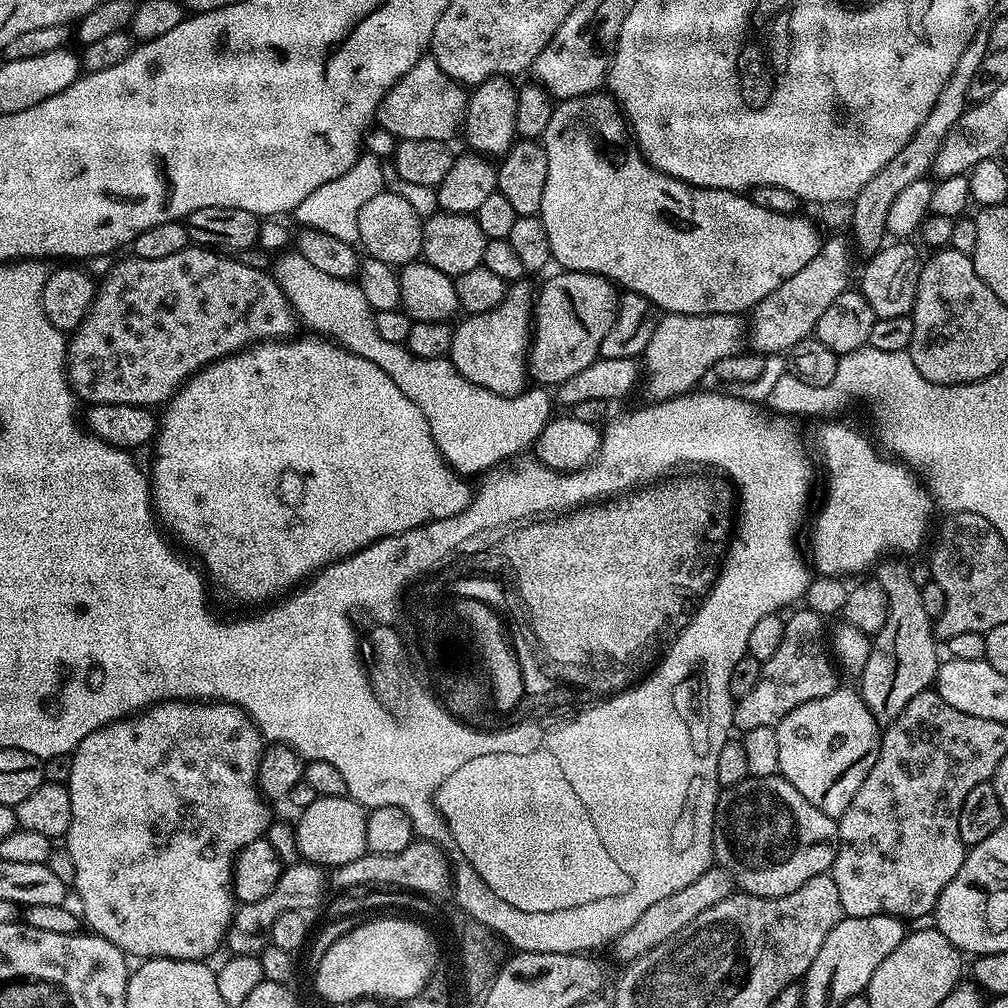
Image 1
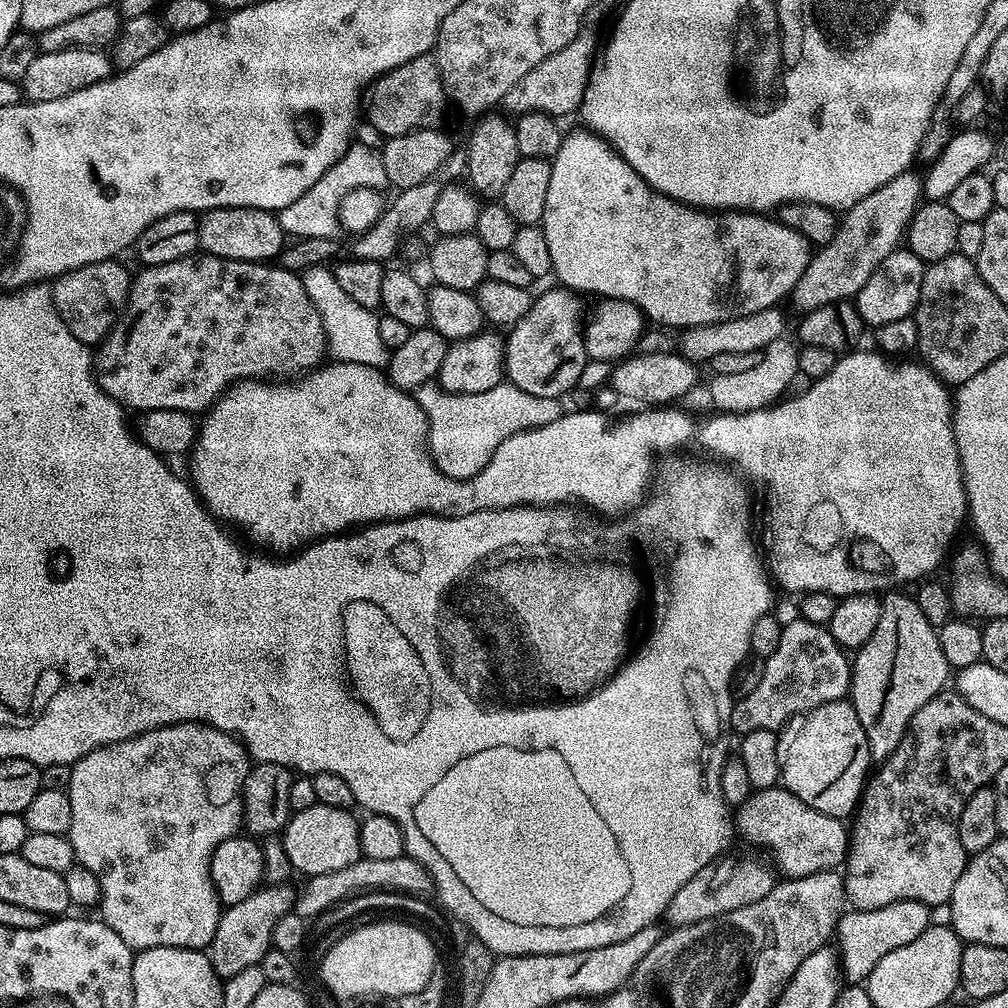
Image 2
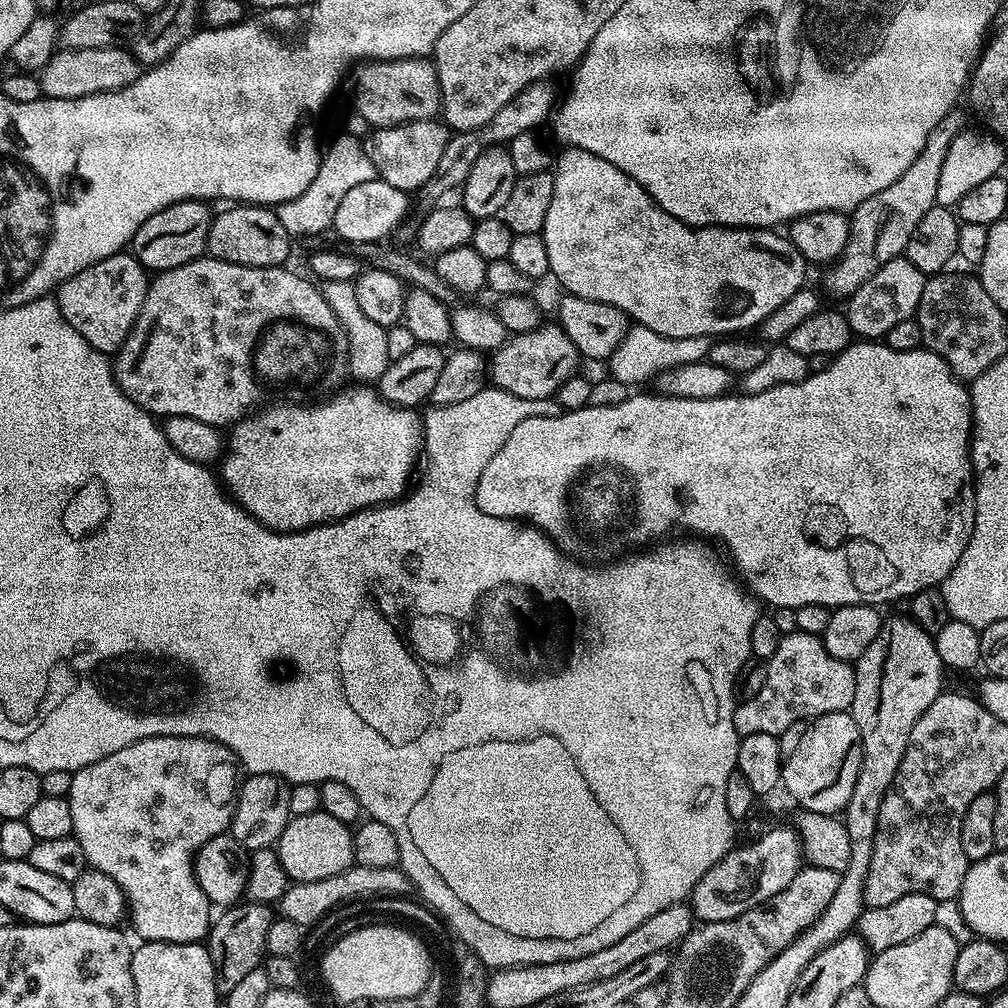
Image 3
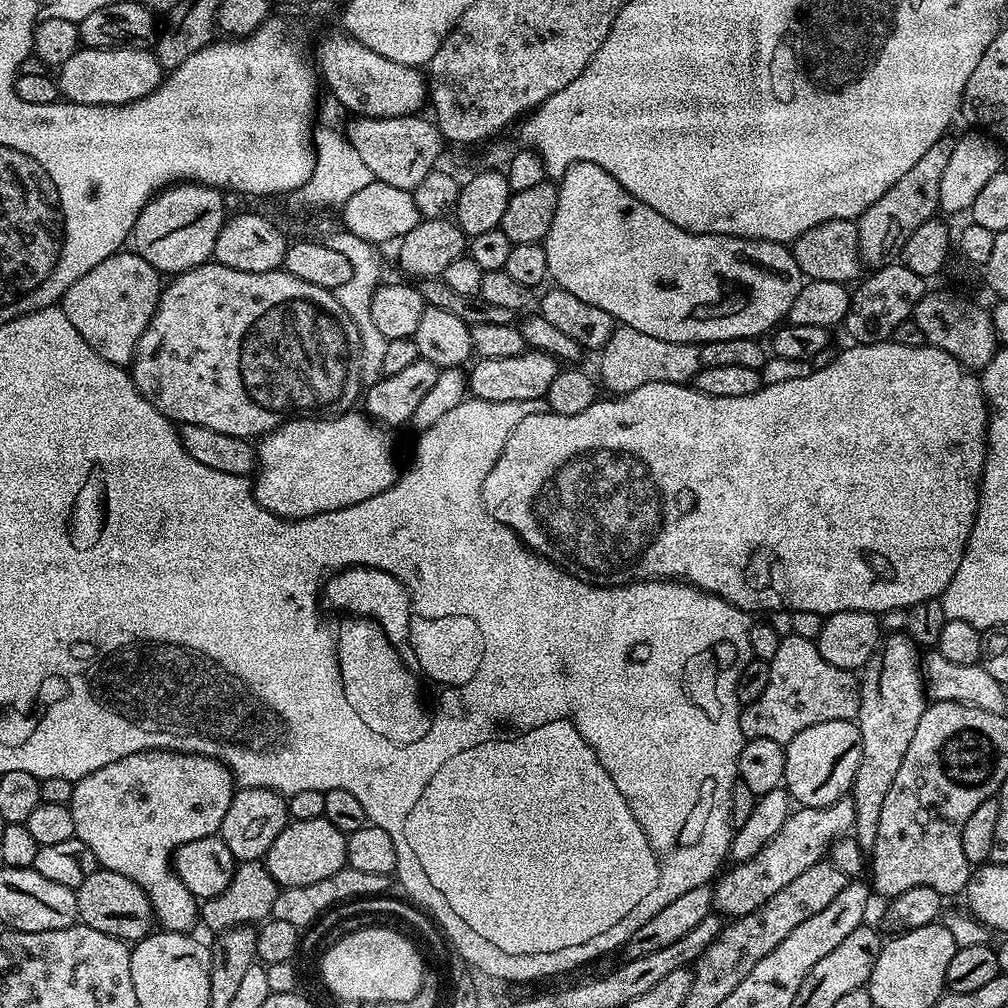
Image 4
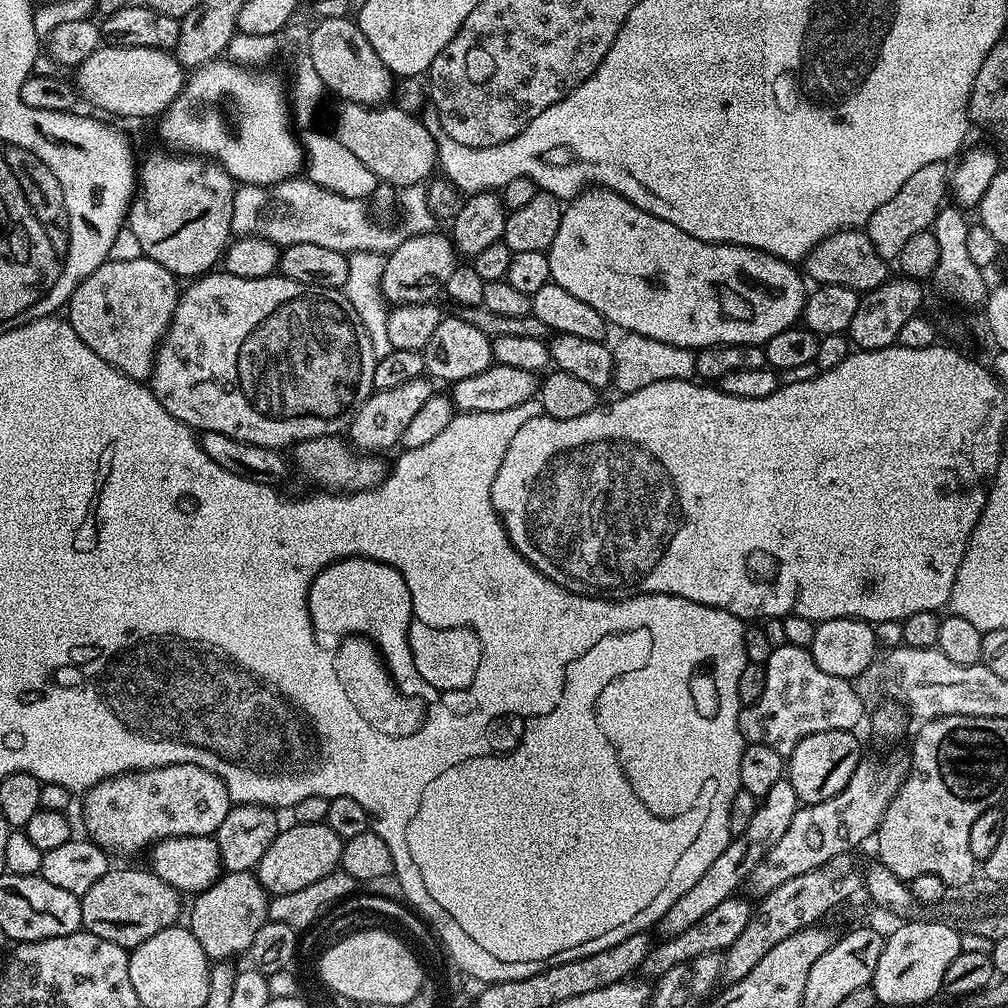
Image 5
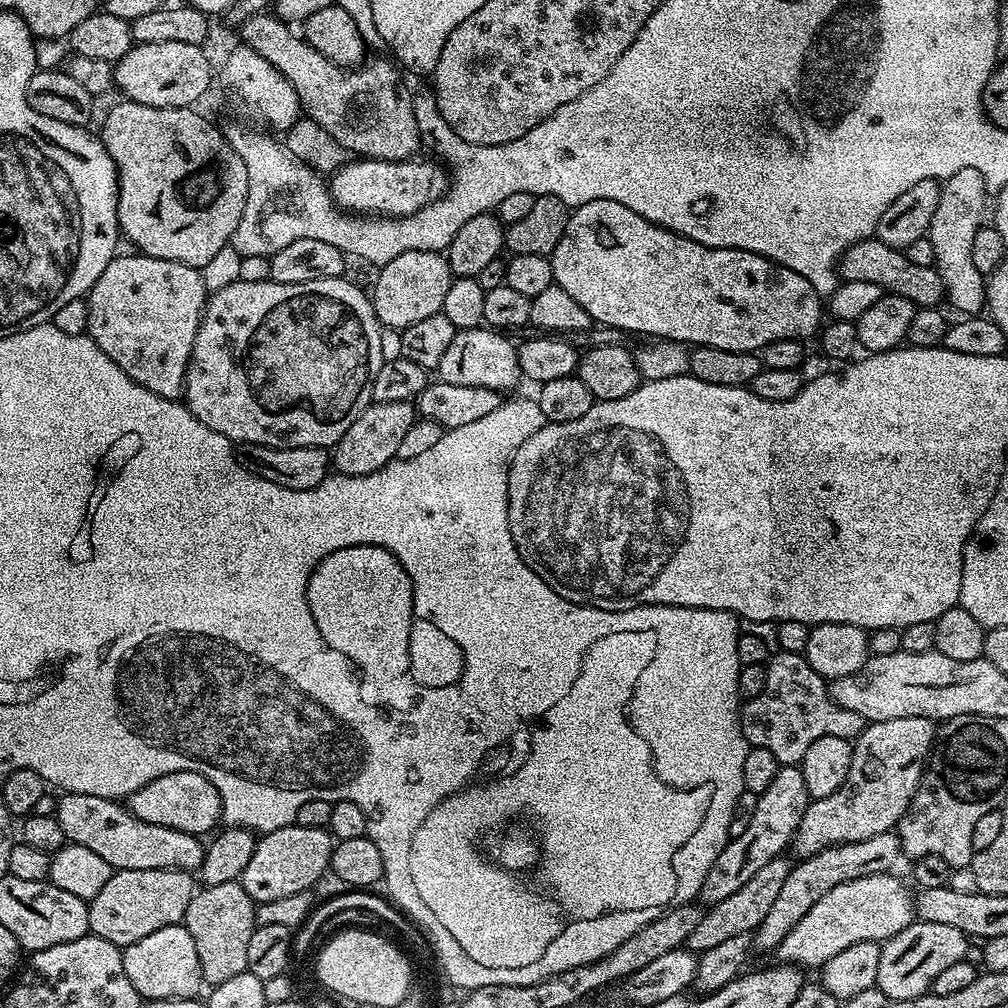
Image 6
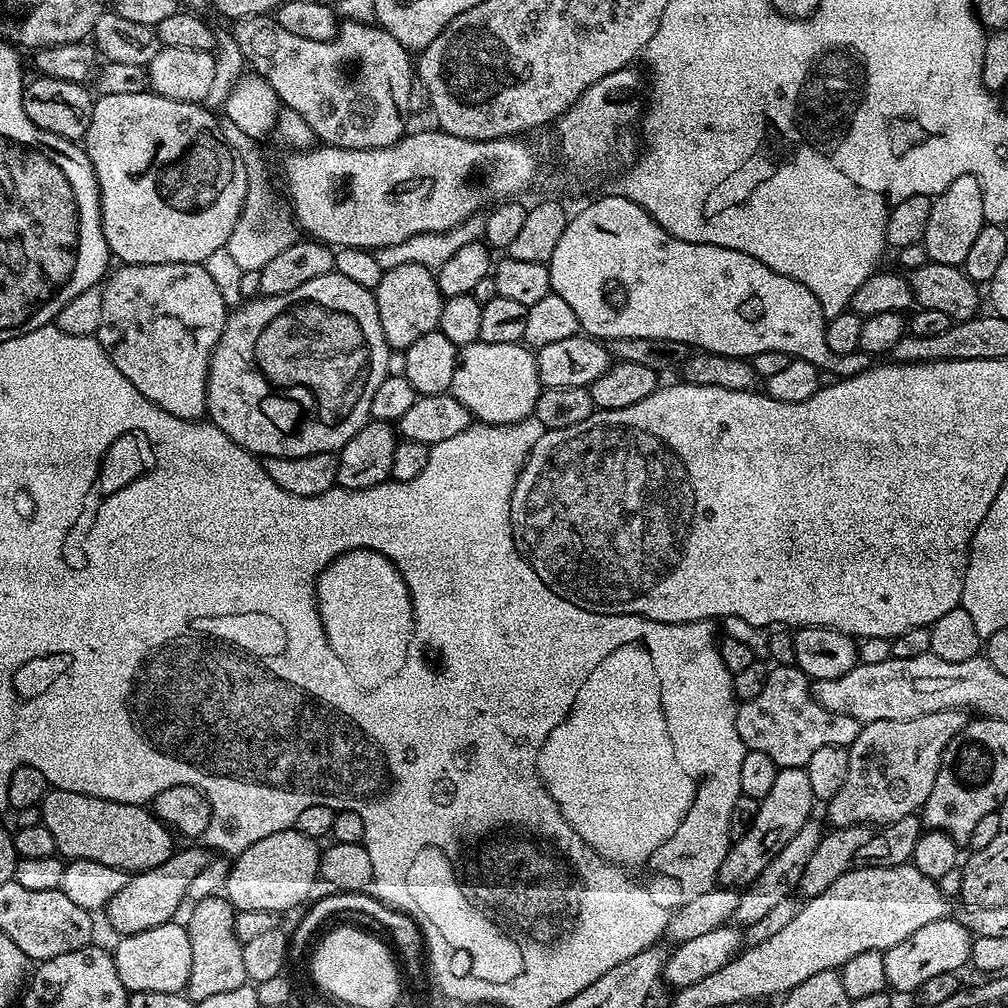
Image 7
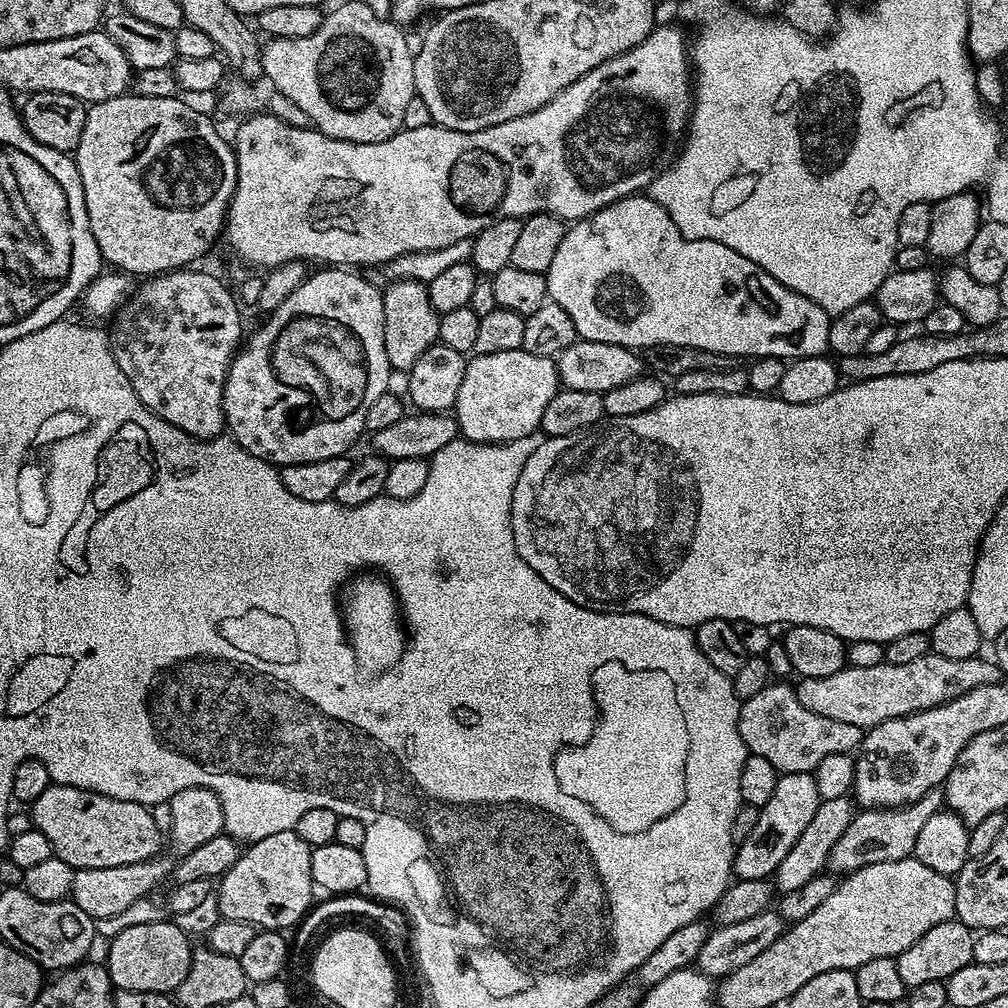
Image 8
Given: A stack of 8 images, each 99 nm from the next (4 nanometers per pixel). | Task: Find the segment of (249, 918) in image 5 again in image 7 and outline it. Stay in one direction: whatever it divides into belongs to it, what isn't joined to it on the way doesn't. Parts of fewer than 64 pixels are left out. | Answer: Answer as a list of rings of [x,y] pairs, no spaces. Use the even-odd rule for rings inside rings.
[[[223,895],[211,896],[195,901],[192,913],[186,919],[190,938],[190,978],[186,995],[189,1000],[199,1002],[214,994],[226,994],[238,990],[238,986],[249,983],[246,966],[242,963],[244,945],[236,936],[234,922],[237,911]]]

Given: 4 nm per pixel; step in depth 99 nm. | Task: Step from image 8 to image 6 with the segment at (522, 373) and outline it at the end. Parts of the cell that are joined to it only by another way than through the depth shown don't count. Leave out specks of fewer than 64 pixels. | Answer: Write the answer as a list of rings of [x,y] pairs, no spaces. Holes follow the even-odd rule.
[[[487,326],[478,328],[462,328],[456,331],[452,341],[446,346],[446,352],[442,354],[442,362],[434,370],[439,383],[450,386],[486,386],[490,390],[501,394],[507,393],[507,388],[512,388],[516,383],[521,383],[520,367],[516,358],[517,345],[507,340],[505,333],[493,330]]]

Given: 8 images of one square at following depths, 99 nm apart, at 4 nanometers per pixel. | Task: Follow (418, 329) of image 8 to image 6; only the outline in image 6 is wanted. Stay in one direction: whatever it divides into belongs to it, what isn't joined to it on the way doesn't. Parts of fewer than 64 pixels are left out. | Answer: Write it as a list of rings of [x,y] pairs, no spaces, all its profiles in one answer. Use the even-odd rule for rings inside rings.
[[[406,250],[386,262],[376,276],[376,285],[370,288],[372,311],[385,329],[403,330],[422,322],[430,314],[441,311],[446,302],[446,290],[454,279],[447,255],[430,250]]]

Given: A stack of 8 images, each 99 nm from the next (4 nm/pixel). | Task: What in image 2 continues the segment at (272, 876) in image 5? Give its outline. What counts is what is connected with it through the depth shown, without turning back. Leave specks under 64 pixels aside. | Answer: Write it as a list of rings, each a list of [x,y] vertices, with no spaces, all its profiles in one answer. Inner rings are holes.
[[[317,803],[310,810],[291,813],[282,829],[282,839],[293,873],[301,872],[304,878],[330,874],[330,870],[343,870],[361,859],[360,820],[352,814],[347,808]]]

